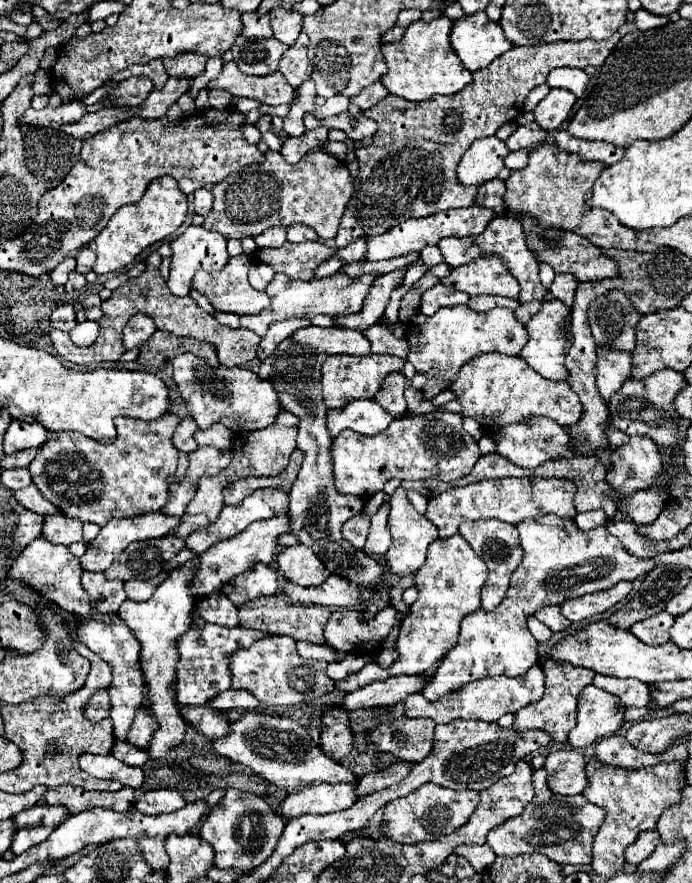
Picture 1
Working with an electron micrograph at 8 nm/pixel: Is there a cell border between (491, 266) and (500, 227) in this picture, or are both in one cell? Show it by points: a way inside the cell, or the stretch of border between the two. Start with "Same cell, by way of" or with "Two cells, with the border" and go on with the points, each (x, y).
Two cells, with the border (464, 265), (474, 261), (474, 259), (498, 254), (502, 257), (503, 262), (506, 262), (507, 270), (510, 270), (510, 273), (516, 279)

